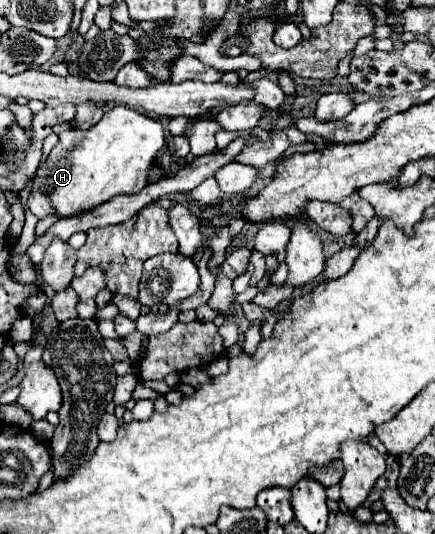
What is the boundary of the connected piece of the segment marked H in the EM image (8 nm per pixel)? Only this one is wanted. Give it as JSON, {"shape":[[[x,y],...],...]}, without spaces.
{"shape":[[[115,105],[91,129],[69,129],[59,135],[59,143],[49,153],[45,165],[37,169],[29,209],[39,219],[53,211],[59,217],[71,217],[115,195],[139,193],[147,185],[149,169],[163,145],[165,133],[159,119],[141,115],[125,105]]]}

